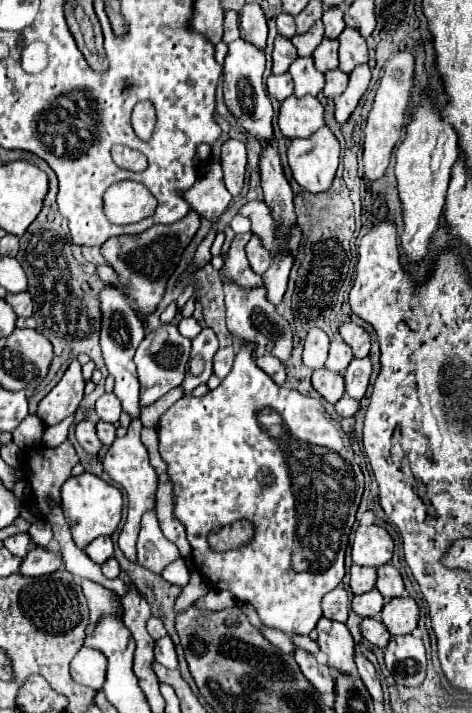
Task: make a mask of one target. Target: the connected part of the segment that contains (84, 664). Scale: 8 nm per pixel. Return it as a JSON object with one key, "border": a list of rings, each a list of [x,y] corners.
{"border":[[[82,646],[70,664],[70,674],[82,686],[100,690],[106,678],[106,656],[100,650]]]}

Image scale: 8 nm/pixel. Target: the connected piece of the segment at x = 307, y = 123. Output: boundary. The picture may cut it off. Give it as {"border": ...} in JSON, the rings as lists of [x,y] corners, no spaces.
{"border":[[[290,96],[282,102],[278,126],[286,138],[308,138],[324,126],[324,106],[314,96]]]}

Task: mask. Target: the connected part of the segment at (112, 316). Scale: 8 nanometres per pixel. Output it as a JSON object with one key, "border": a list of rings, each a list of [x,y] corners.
{"border":[[[106,284],[100,294],[100,312],[102,312],[102,328],[100,328],[100,348],[104,354],[104,362],[108,372],[114,376],[116,384],[114,384],[114,394],[120,398],[122,402],[122,410],[130,414],[132,420],[136,420],[136,416],[140,416],[140,382],[136,376],[136,366],[132,362],[134,352],[138,348],[138,344],[144,338],[144,326],[138,320],[130,300],[126,298],[126,294],[112,284]]]}

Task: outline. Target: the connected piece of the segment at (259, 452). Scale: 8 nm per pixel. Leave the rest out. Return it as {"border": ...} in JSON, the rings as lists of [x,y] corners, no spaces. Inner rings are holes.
{"border":[[[238,344],[236,346],[236,358],[234,358],[234,366],[230,370],[230,374],[220,382],[220,386],[216,390],[210,390],[206,396],[202,398],[194,398],[190,394],[186,394],[184,398],[180,398],[176,404],[172,404],[158,420],[156,424],[156,432],[158,432],[158,440],[160,440],[160,456],[162,460],[168,464],[168,474],[174,482],[174,514],[176,518],[186,526],[186,536],[188,542],[192,546],[192,558],[196,568],[214,584],[212,588],[216,590],[228,590],[232,592],[232,596],[240,602],[248,602],[254,606],[254,610],[258,612],[260,620],[270,626],[270,628],[278,628],[284,634],[292,636],[292,634],[300,634],[300,636],[308,636],[314,628],[316,622],[322,618],[322,608],[320,608],[320,600],[324,594],[328,594],[330,590],[334,590],[342,578],[344,578],[344,552],[348,546],[348,536],[354,524],[354,516],[362,498],[362,490],[364,490],[364,476],[360,466],[354,460],[354,452],[350,448],[350,440],[344,434],[344,430],[340,428],[338,420],[330,418],[330,414],[324,410],[324,406],[312,398],[312,396],[304,396],[296,390],[278,386],[276,382],[272,382],[272,378],[268,378],[268,374],[264,374],[264,370],[260,370],[254,362],[254,344]],[[234,520],[250,520],[256,526],[256,536],[250,544],[236,548],[232,552],[214,552],[208,542],[206,542],[206,534],[212,528],[220,528],[226,524],[232,524]],[[294,524],[296,524],[296,552],[302,552],[304,558],[304,568],[296,570],[292,568],[292,550],[294,550]]]}

